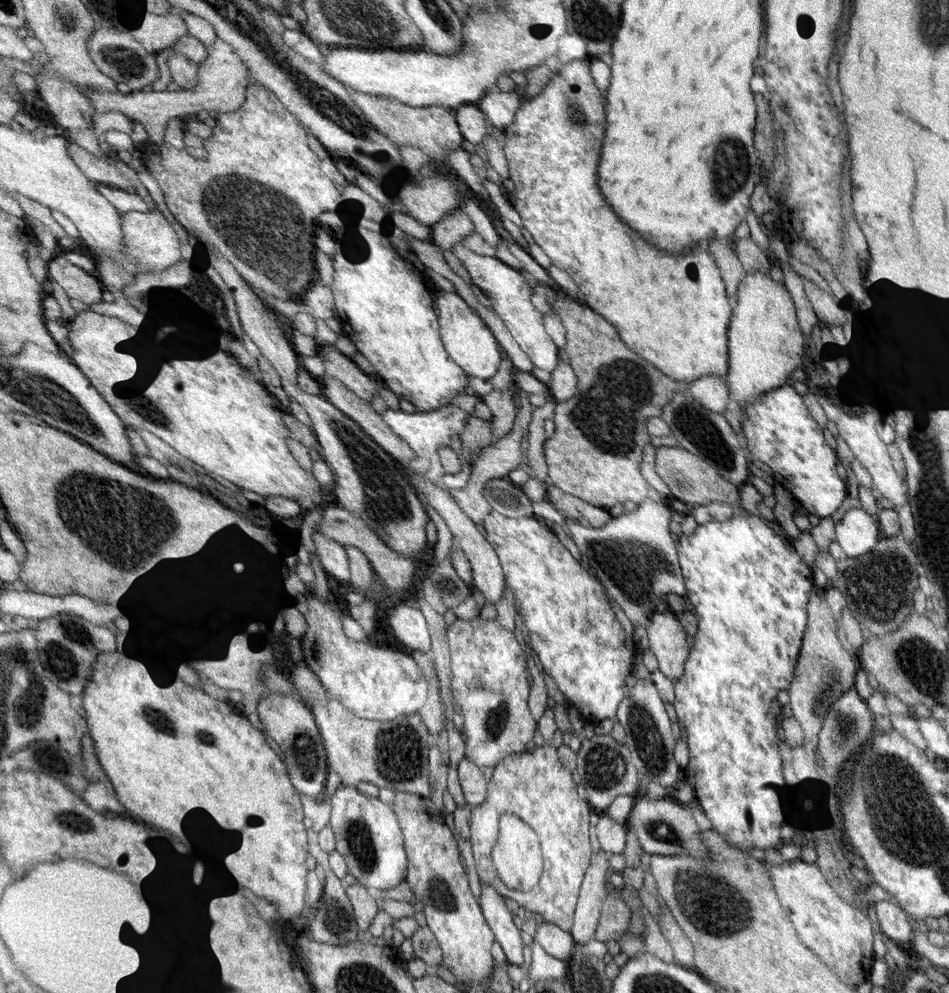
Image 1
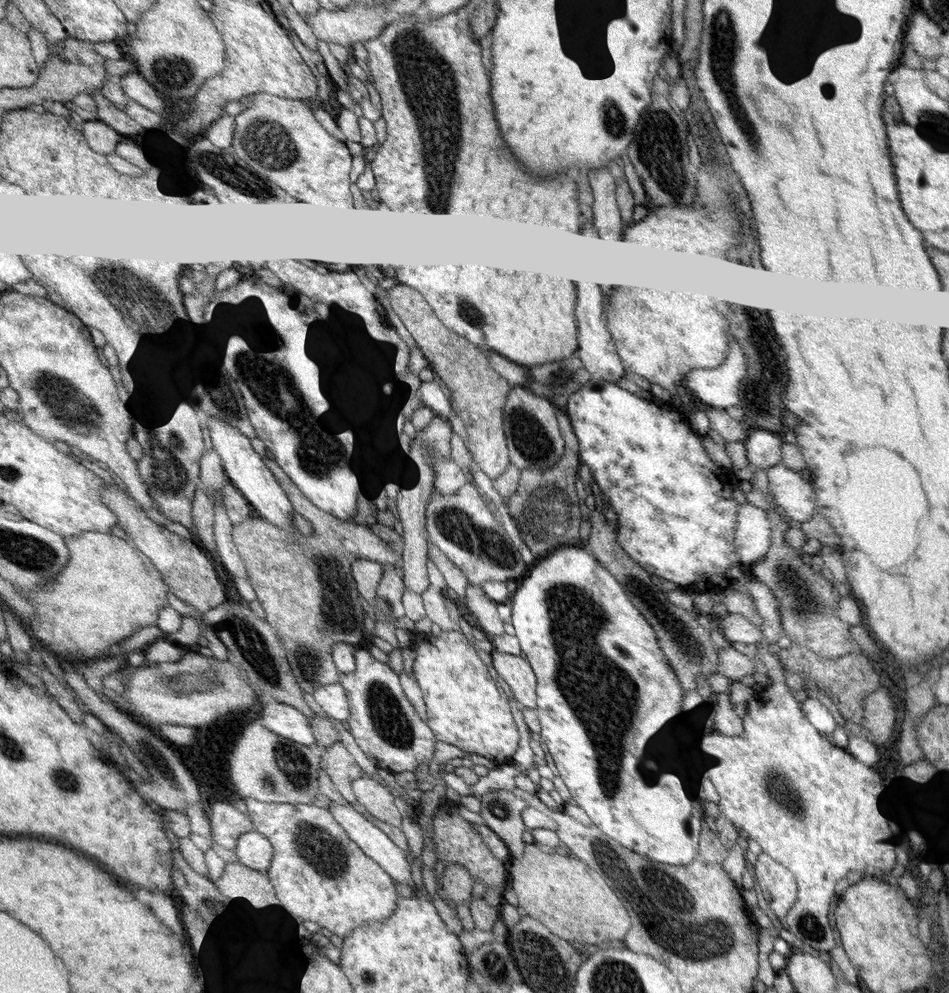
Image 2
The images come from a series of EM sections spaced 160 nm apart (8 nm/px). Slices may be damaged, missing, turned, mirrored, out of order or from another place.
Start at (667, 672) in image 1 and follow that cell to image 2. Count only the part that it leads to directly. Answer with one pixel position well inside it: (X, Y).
(518, 674)

